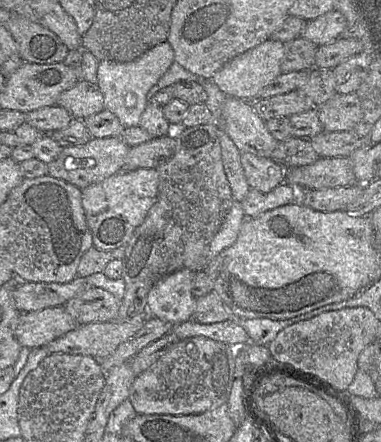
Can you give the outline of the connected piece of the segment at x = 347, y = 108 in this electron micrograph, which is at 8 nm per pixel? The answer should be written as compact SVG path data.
M355 93L336 94L317 107L323 131L352 131L362 120L363 111Z

